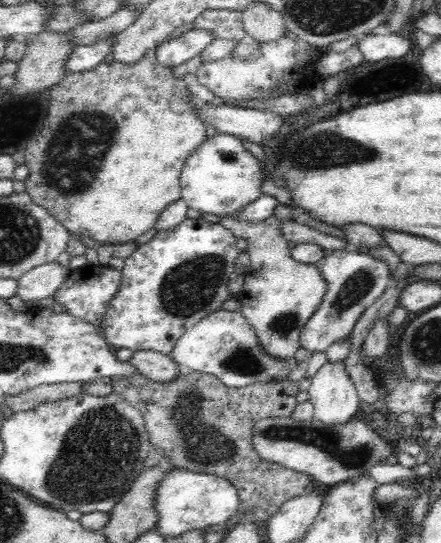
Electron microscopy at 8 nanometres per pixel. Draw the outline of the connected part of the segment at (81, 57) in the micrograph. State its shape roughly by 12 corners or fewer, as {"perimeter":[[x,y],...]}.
{"perimeter":[[116,34],[75,46],[66,74],[89,70],[110,53]]}

